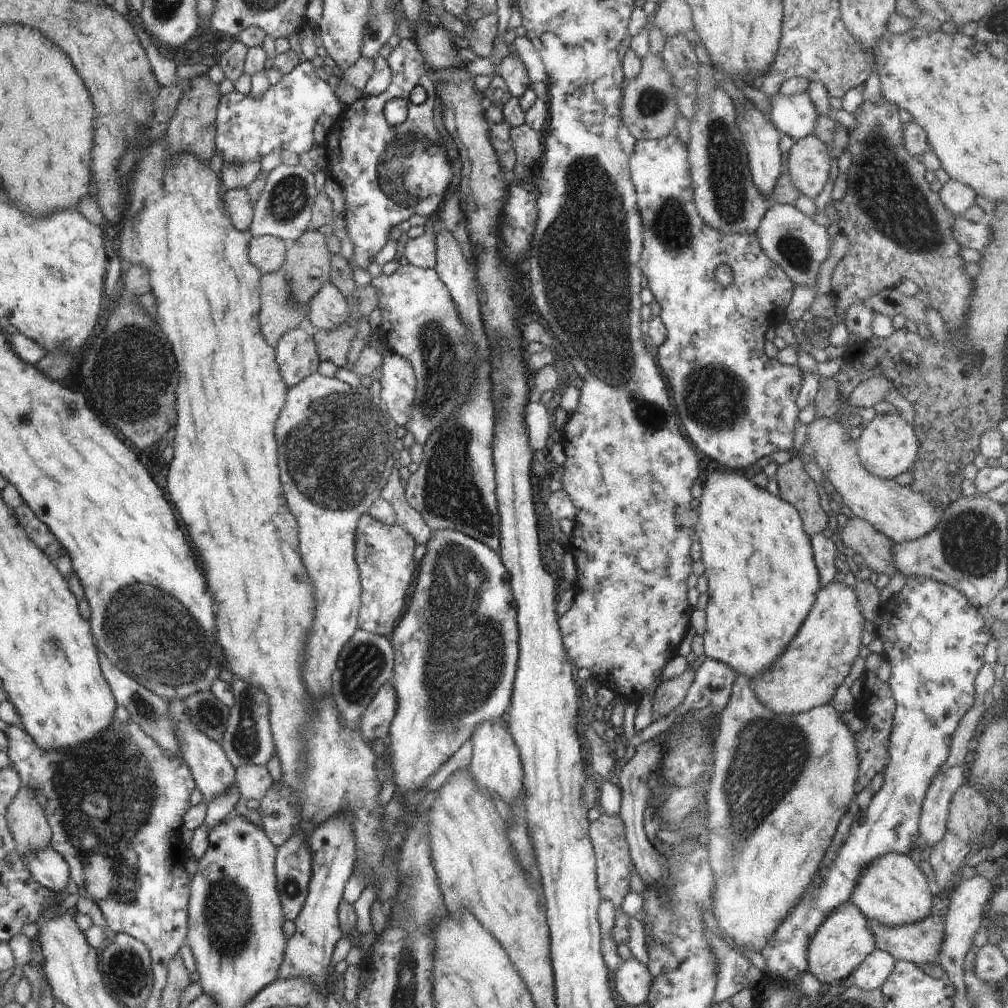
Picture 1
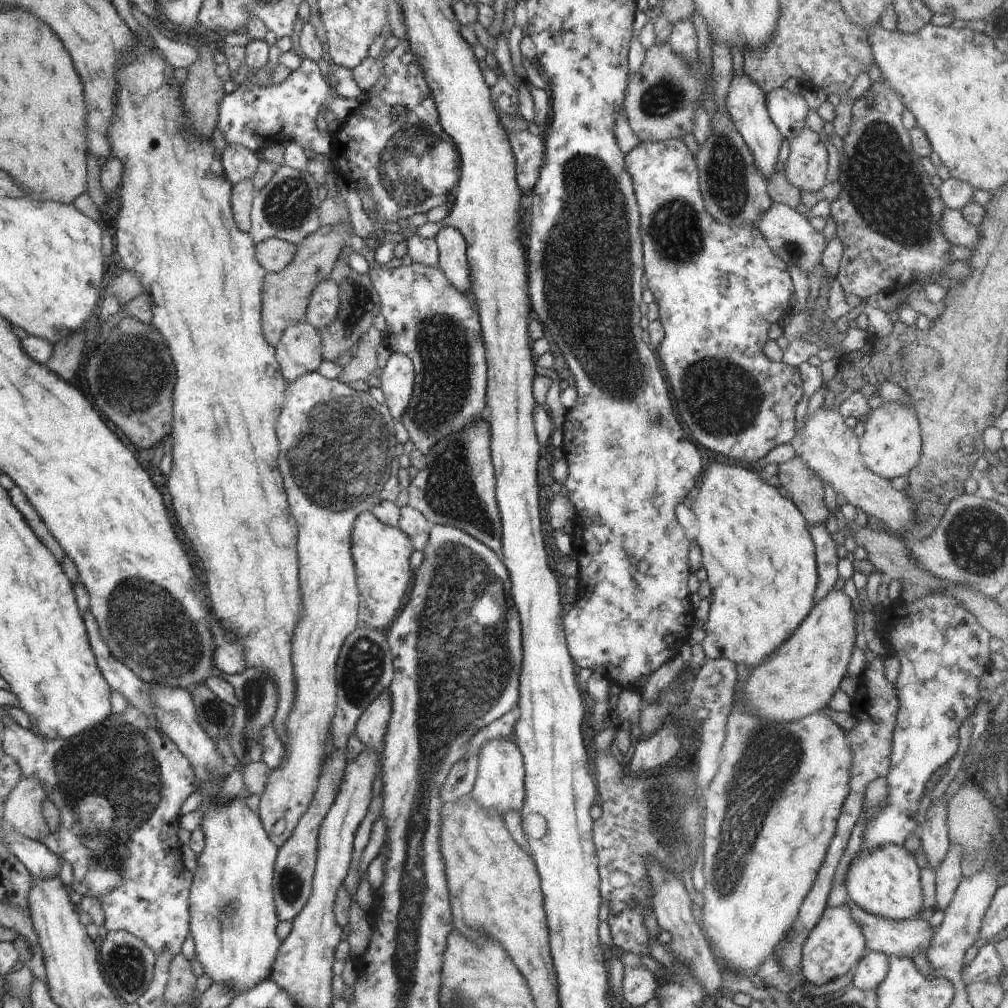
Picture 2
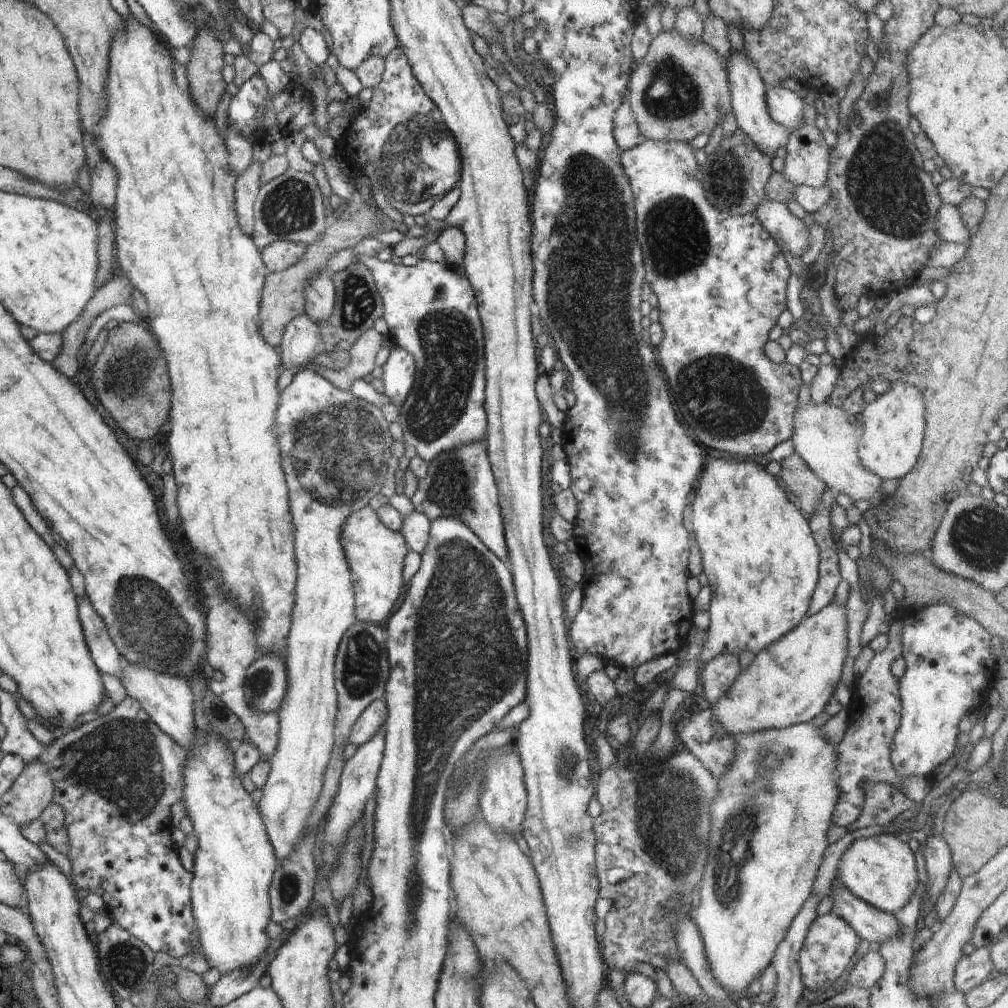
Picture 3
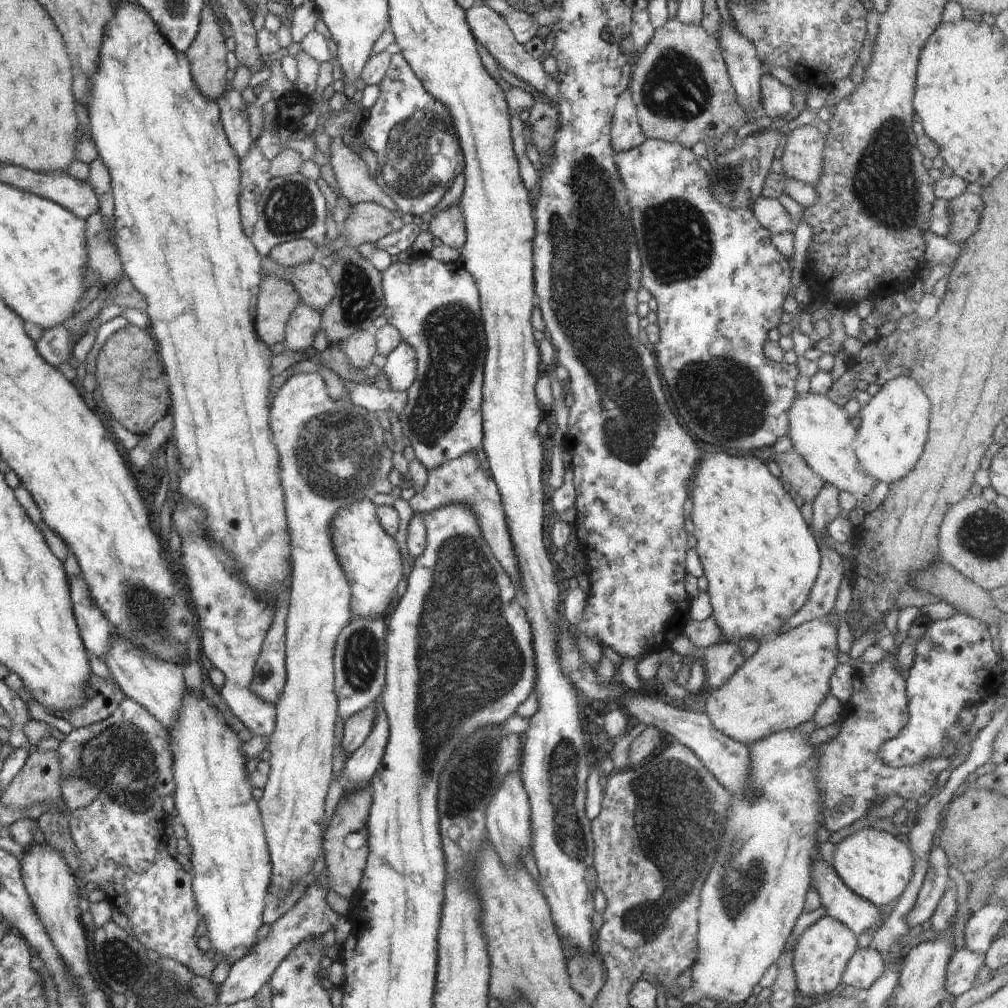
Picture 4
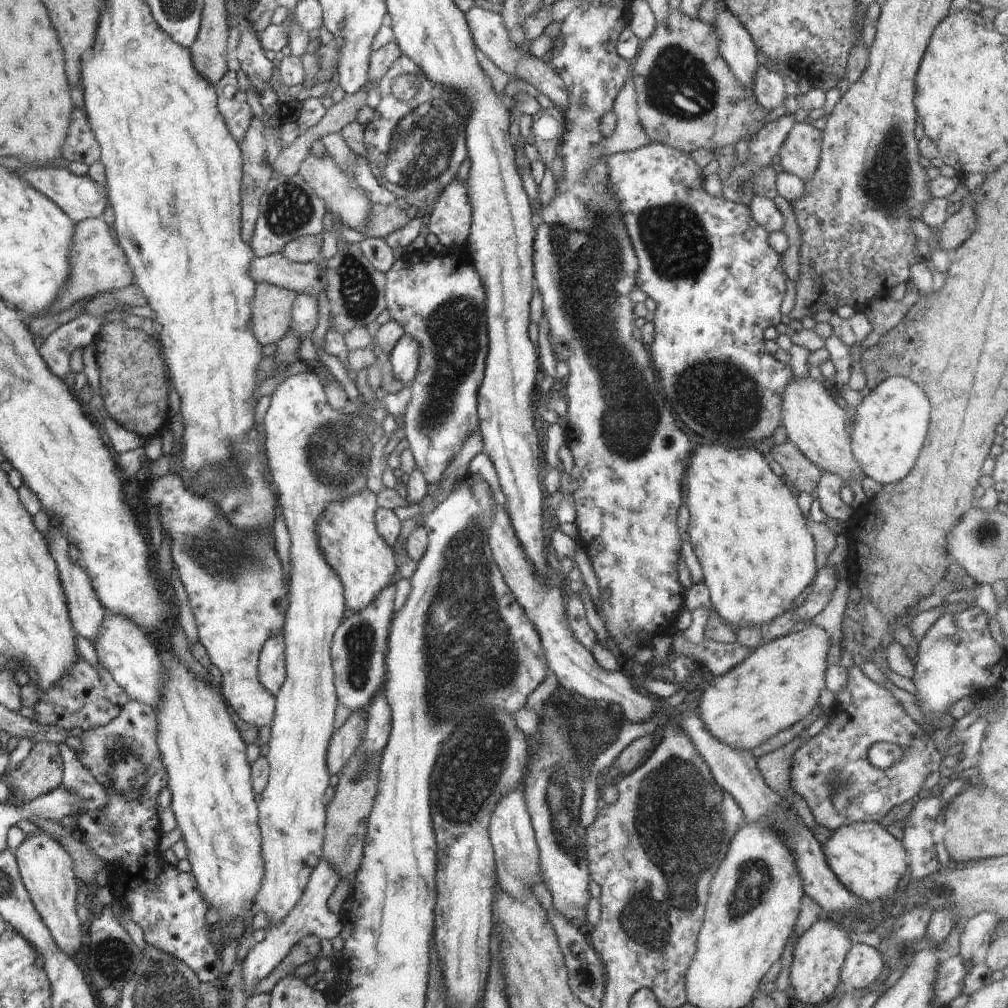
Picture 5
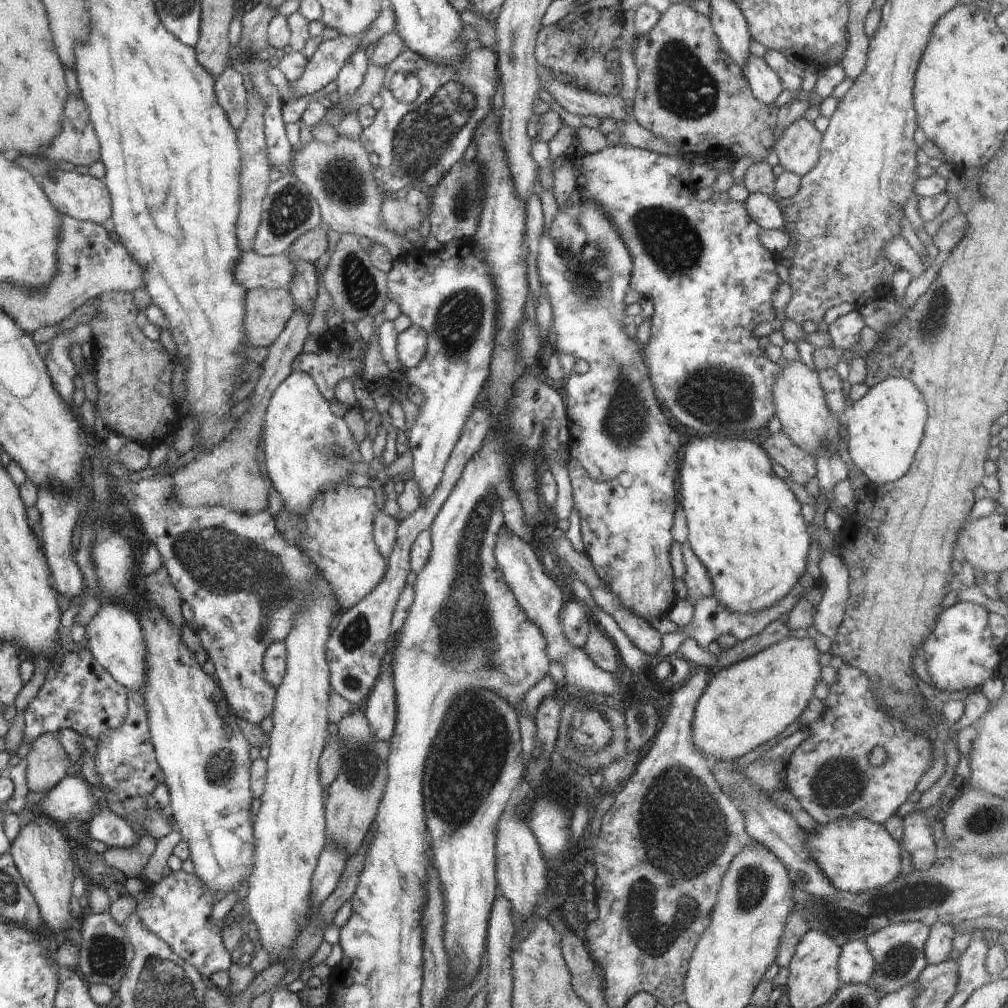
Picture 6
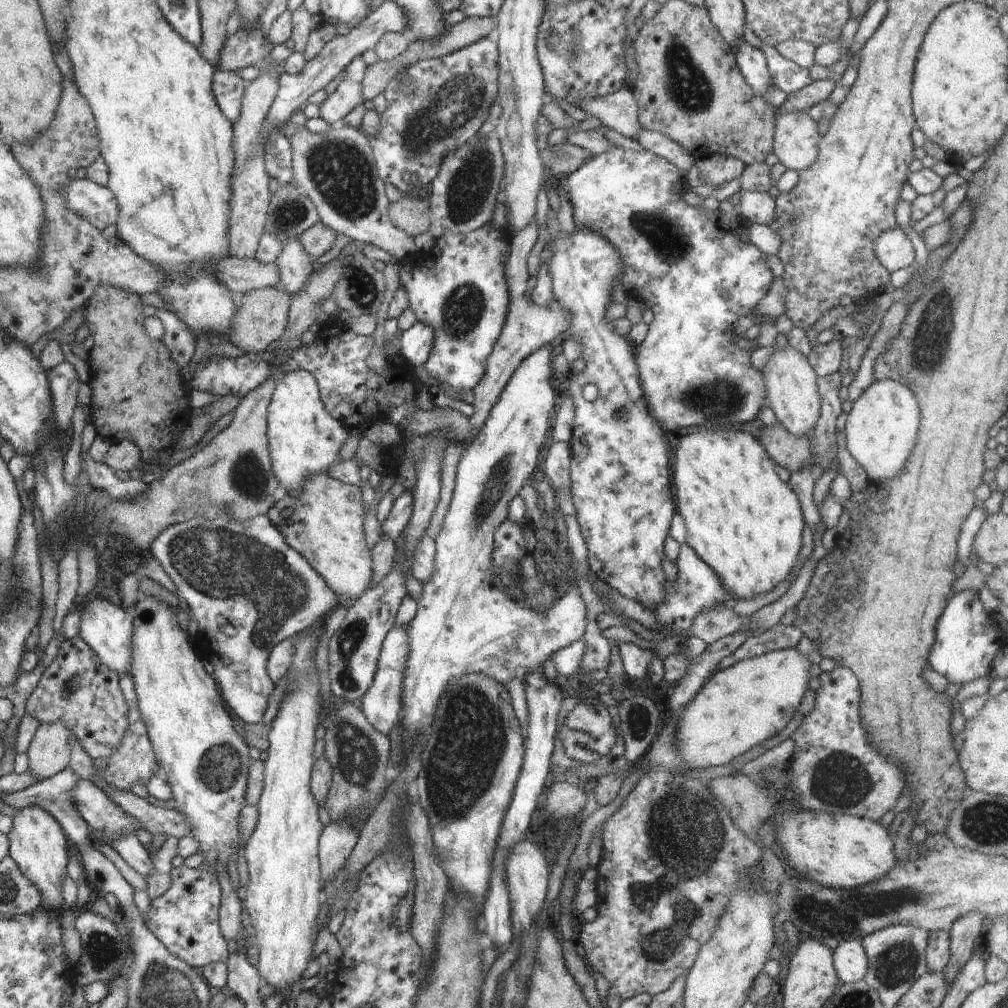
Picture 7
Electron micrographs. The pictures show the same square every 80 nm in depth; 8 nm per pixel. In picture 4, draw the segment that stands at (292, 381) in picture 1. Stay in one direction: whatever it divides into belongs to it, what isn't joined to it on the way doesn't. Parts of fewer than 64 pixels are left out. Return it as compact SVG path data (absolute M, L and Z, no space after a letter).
M300 301L288 320L282 347L299 351L310 349L321 330L321 314Z

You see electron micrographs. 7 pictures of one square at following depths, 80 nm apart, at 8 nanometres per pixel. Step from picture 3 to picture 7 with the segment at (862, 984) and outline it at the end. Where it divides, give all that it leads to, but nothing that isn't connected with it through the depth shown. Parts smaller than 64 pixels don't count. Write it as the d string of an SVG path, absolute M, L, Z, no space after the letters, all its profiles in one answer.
M846 939L833 950L834 969L839 980L856 983L864 980L868 974L868 958L860 939Z

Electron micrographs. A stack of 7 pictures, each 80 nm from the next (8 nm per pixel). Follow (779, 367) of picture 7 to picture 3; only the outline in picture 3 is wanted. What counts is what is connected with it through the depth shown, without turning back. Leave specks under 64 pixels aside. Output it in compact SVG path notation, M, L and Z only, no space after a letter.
M811 400L798 407L794 411L791 438L794 450L828 489L833 489L838 494L848 494L854 502L872 500L880 490L882 479L866 470L861 463L857 453L861 433L847 417L848 414L842 407L832 406L828 401L817 404Z

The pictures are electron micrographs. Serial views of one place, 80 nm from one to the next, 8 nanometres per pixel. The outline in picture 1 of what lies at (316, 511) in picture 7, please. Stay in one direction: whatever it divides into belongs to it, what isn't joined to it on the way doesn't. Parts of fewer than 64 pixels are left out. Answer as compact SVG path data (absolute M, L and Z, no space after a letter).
M364 513L355 532L355 561L361 580L361 605L357 616L360 629L390 637L394 624L406 608L406 594L416 570L415 540L401 526L381 523Z

